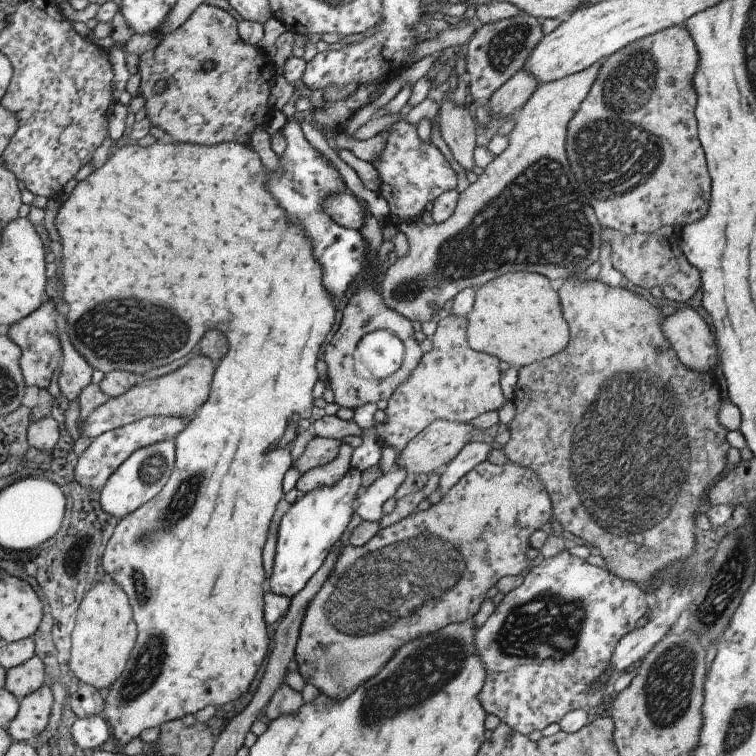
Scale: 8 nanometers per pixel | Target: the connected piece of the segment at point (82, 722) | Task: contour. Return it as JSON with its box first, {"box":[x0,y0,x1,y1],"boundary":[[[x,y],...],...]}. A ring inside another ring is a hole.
{"box":[70,716,112,751],"boundary":[[[86,716],[78,718],[70,730],[74,742],[83,751],[92,751],[92,748],[100,748],[102,744],[112,738],[112,730],[103,716]]]}

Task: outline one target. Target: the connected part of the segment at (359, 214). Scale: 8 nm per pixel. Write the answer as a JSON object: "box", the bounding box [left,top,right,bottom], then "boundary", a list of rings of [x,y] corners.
{"box":[325,193,363,230],"boundary":[[[330,193],[325,198],[325,212],[334,223],[346,229],[359,230],[363,224],[363,211],[350,193]]]}

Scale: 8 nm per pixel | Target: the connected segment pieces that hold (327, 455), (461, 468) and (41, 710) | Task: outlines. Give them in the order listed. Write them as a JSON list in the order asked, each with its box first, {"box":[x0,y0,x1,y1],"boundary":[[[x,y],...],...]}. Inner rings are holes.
[{"box":[294,437,342,475],"boundary":[[[314,437],[307,443],[303,454],[296,460],[294,467],[304,475],[309,470],[326,465],[333,461],[339,454],[342,441]]]},{"box":[438,439,494,497],"boundary":[[[490,439],[466,444],[459,454],[447,464],[444,474],[440,476],[438,490],[442,493],[442,497],[450,492],[468,472],[471,472],[478,464],[485,462],[489,451],[494,446]]]},{"box":[7,685,53,742],"boundary":[[[43,685],[20,701],[20,710],[7,729],[12,741],[25,742],[44,732],[50,721],[52,700],[53,689]]]}]

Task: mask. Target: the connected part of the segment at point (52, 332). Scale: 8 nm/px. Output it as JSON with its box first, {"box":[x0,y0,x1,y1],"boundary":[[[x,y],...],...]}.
{"box":[7,300,62,390],"boundary":[[[45,300],[44,304],[30,314],[26,318],[22,318],[20,322],[10,326],[7,336],[20,350],[20,370],[23,374],[24,384],[26,386],[36,386],[40,390],[47,389],[50,386],[52,375],[58,368],[60,356],[62,356],[62,348],[56,334],[56,320],[58,320],[60,312],[56,308],[54,300]]]}

